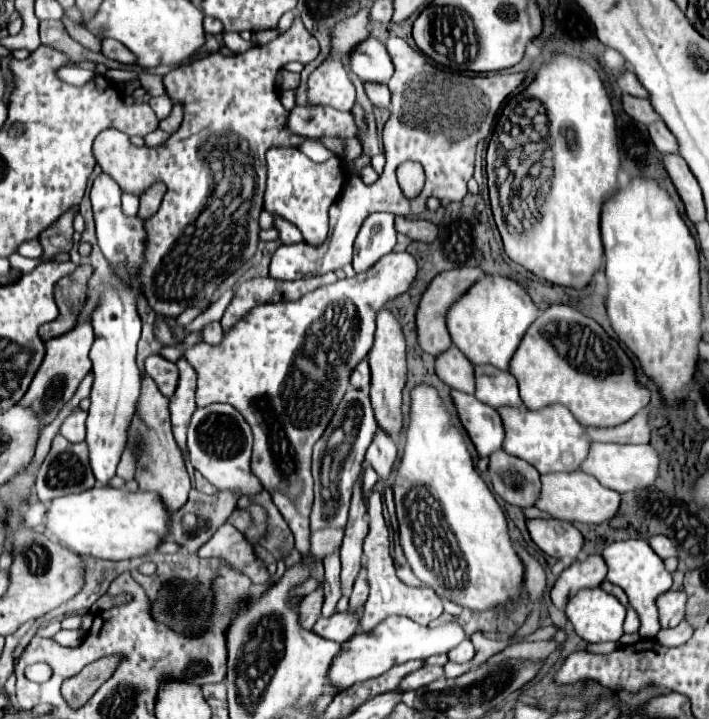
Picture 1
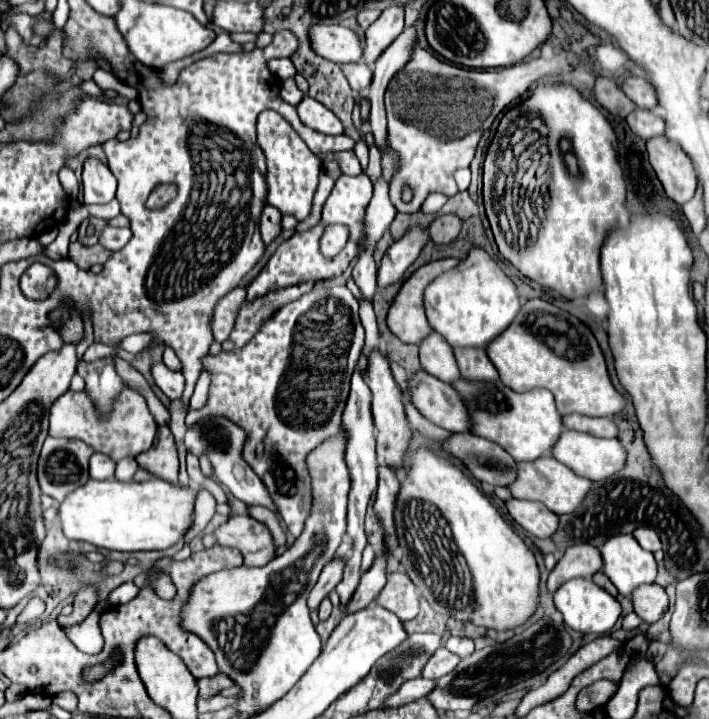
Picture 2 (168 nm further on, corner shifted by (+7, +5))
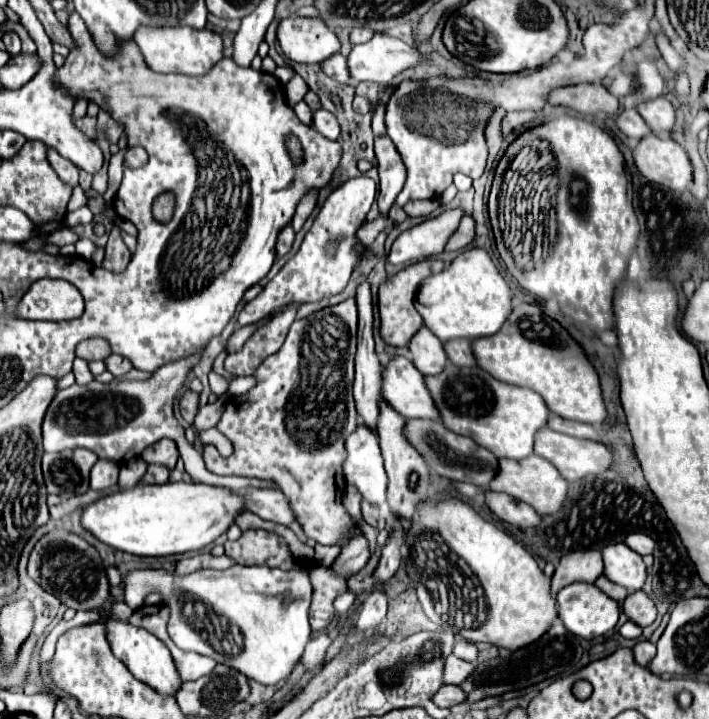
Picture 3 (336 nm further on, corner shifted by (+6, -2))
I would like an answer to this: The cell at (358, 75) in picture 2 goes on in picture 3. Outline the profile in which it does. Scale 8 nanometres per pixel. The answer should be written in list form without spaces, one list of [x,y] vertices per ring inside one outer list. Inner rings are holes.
[[[341,53],[337,55],[331,55],[329,59],[325,59],[325,63],[321,63],[321,69],[331,77],[331,79],[337,79],[341,83],[349,83],[351,77],[349,77],[349,71],[347,71],[347,61]]]

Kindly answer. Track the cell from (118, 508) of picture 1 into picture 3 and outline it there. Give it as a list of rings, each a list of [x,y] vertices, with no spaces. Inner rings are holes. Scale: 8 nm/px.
[[[167,481],[163,485],[135,485],[101,497],[83,511],[81,523],[99,541],[115,549],[133,555],[161,557],[203,549],[223,535],[243,511],[245,499],[225,487]]]

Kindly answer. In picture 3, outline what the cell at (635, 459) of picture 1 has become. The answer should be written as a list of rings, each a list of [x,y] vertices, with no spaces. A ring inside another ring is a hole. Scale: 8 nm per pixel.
[[[541,427],[535,439],[535,453],[551,461],[567,481],[577,481],[587,475],[599,475],[609,469],[613,455],[611,451],[591,439],[577,439],[561,435],[549,427]]]

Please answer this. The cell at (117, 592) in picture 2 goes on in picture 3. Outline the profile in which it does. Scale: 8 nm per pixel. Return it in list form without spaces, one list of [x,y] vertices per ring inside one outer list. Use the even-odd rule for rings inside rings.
[[[233,565],[223,571],[201,569],[193,575],[175,575],[167,569],[135,569],[129,571],[123,579],[125,603],[131,609],[137,609],[137,595],[159,593],[161,603],[169,607],[169,637],[183,651],[195,651],[207,655],[221,665],[229,665],[251,681],[261,681],[263,685],[277,685],[281,679],[289,677],[295,665],[301,661],[303,649],[311,639],[311,627],[307,611],[311,605],[313,587],[305,571],[281,571],[271,567],[243,567]]]

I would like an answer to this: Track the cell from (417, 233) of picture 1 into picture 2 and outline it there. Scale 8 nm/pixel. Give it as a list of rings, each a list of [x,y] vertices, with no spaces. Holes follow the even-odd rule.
[[[448,214],[448,216],[438,216],[434,222],[430,222],[428,234],[430,234],[432,242],[448,244],[458,236],[460,228],[462,228],[462,220]]]

